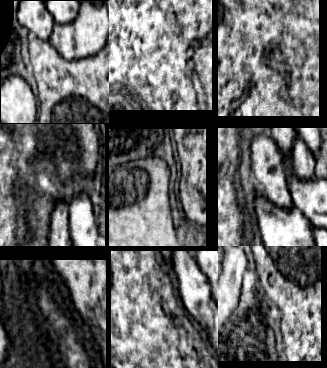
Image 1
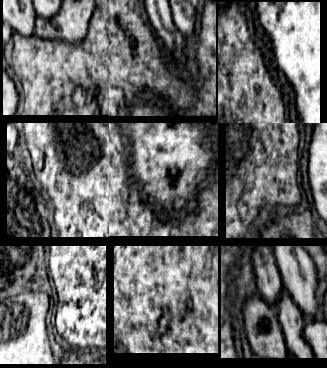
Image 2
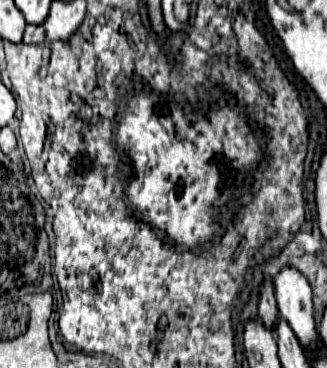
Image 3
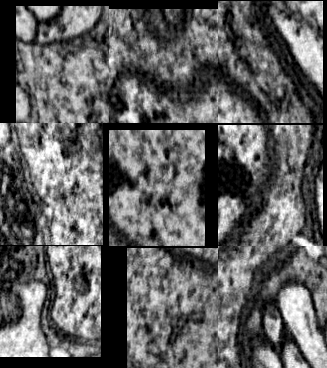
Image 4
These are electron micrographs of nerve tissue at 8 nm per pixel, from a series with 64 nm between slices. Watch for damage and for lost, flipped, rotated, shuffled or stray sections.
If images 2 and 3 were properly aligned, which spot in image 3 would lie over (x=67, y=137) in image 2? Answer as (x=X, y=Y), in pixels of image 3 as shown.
(x=64, y=148)

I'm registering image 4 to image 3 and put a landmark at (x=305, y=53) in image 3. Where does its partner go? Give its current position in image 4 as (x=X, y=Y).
(x=301, y=53)

